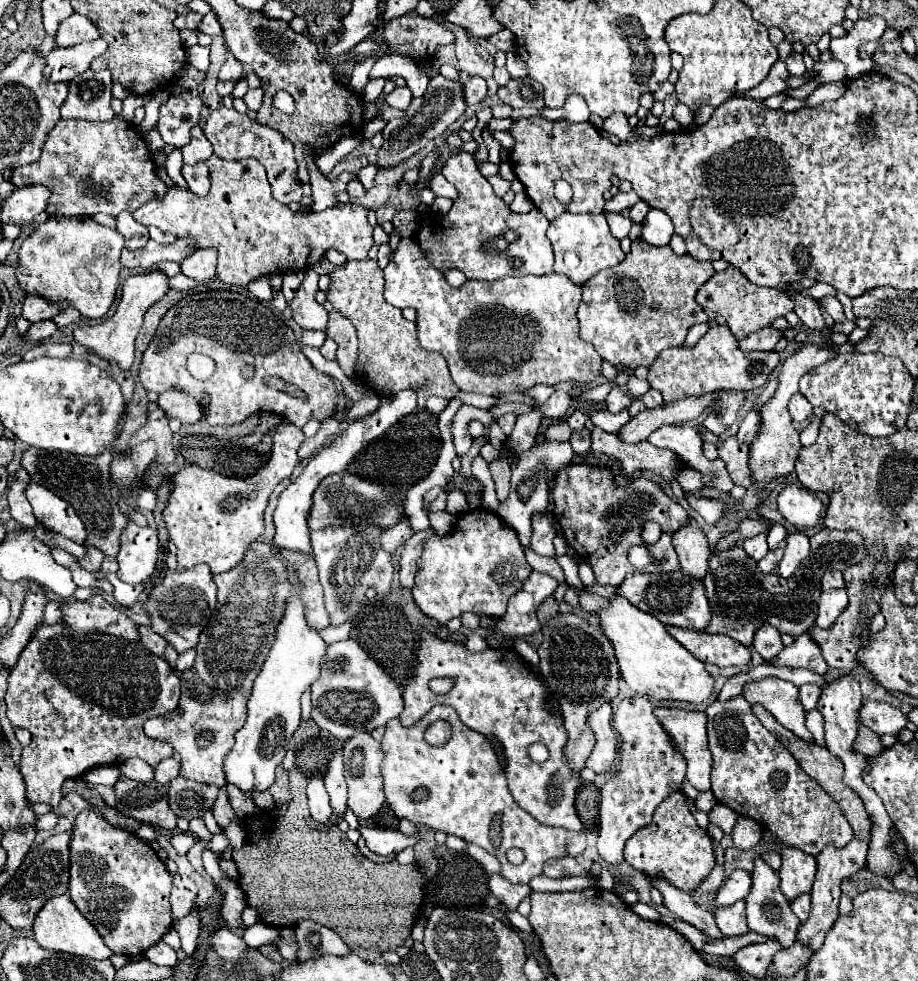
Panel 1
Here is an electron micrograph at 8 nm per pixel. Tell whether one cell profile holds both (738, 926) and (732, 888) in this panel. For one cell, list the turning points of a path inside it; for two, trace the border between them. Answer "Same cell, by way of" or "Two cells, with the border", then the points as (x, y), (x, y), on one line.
Two cells, with the border (714, 914), (716, 910), (724, 909), (725, 907), (730, 907), (731, 905), (733, 905), (733, 903), (736, 903), (740, 900), (744, 900)

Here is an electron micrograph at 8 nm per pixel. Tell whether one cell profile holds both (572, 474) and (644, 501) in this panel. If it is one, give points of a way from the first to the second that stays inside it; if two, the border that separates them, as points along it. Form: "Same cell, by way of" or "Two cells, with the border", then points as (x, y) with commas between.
Same cell, by way of (608, 501)

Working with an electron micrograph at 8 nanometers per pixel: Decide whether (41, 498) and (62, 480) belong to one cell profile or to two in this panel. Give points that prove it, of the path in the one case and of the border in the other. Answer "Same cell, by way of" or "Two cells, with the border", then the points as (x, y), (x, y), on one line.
Two cells, with the border (30, 482), (46, 487), (73, 507), (75, 513), (81, 518), (83, 525), (86, 527), (84, 544)

